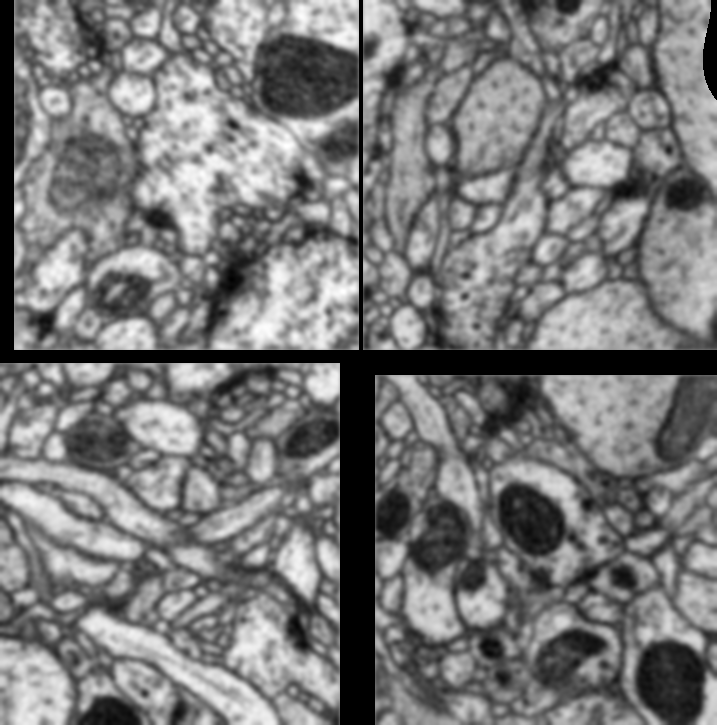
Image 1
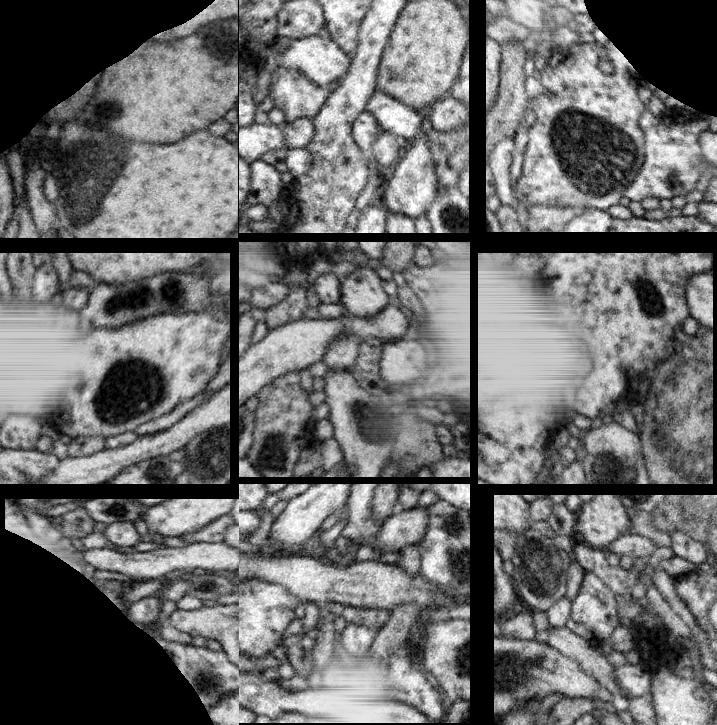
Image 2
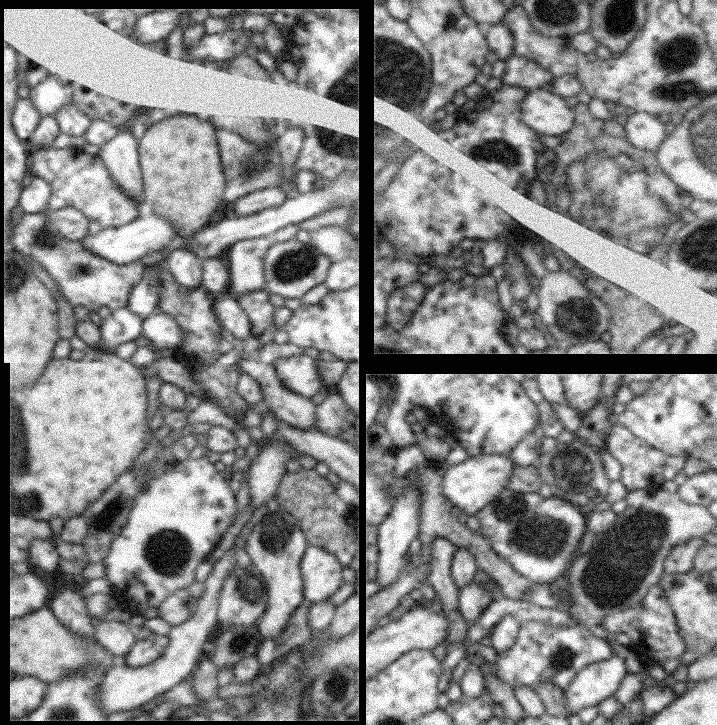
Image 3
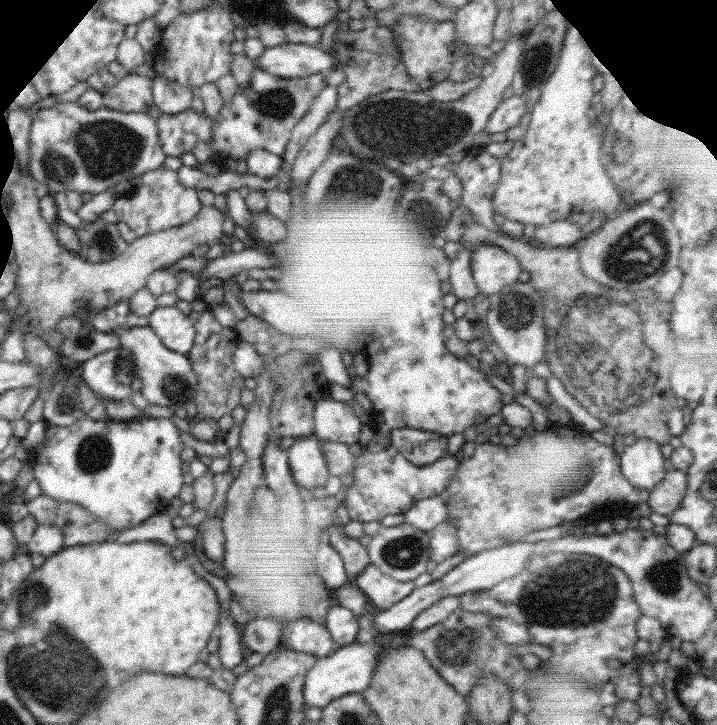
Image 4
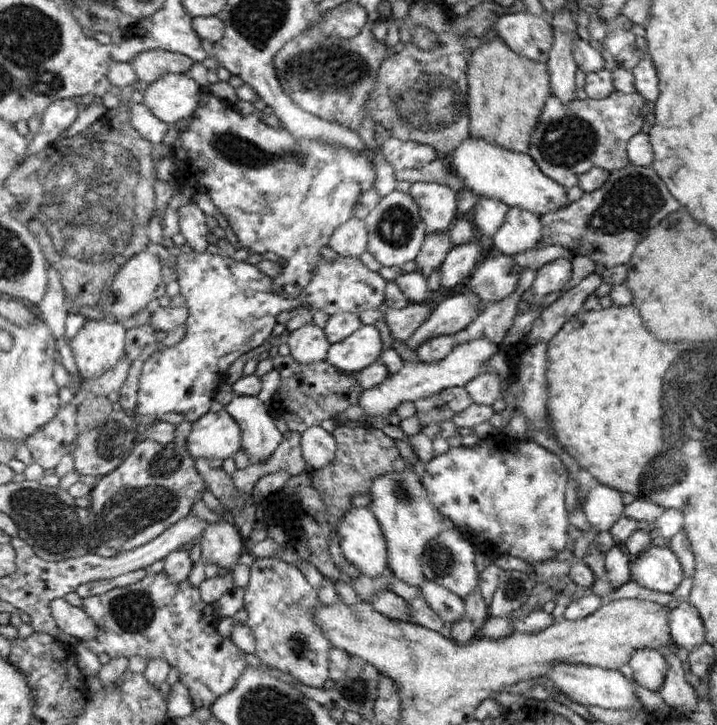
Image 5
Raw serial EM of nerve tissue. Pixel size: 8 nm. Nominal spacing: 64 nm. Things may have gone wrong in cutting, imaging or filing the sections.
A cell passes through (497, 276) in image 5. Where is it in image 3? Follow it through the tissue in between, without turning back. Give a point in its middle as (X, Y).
(158, 330)

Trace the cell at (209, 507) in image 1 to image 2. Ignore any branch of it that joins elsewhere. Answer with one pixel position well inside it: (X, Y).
(401, 529)

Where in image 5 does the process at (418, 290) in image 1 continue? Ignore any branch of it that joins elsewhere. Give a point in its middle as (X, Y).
(460, 263)

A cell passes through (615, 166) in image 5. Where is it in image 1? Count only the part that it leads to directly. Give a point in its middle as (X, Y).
(607, 92)

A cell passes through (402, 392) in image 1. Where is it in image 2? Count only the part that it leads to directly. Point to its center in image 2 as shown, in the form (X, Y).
(298, 346)

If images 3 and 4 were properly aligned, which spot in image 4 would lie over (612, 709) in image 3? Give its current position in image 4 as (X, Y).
(280, 30)

